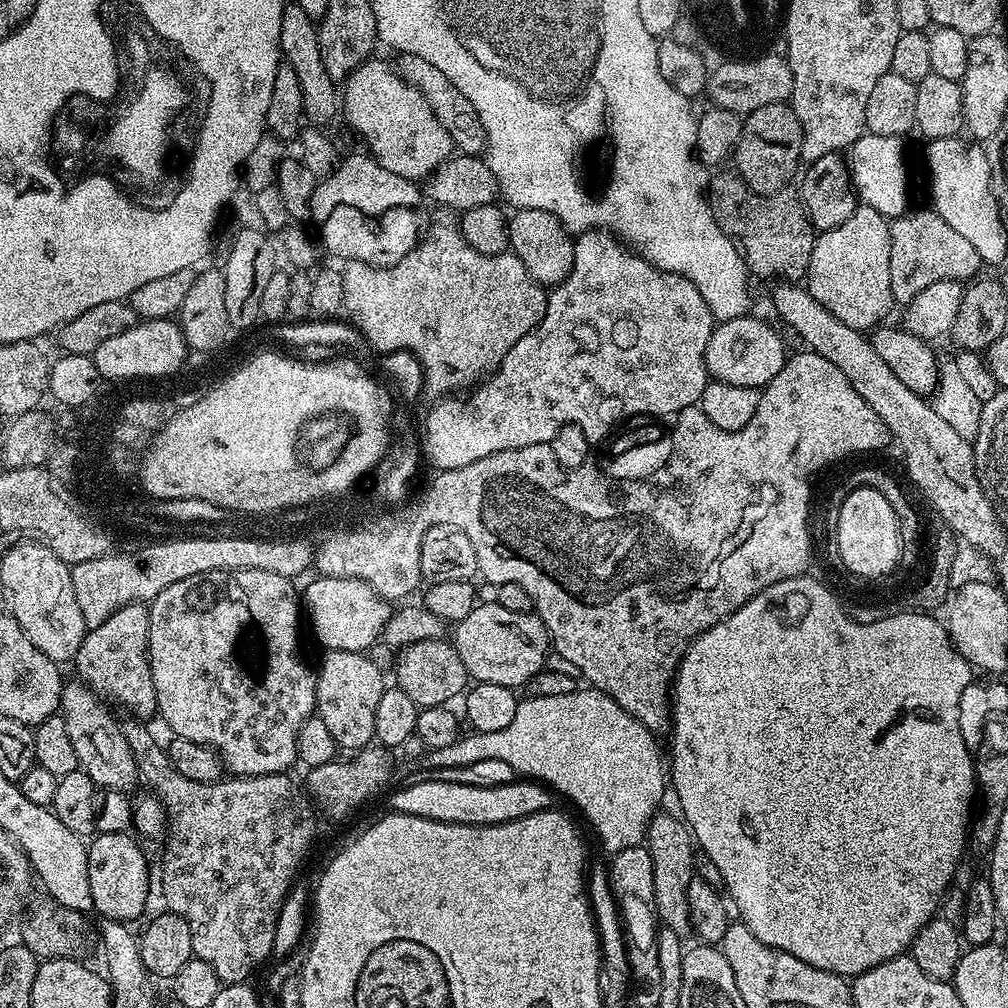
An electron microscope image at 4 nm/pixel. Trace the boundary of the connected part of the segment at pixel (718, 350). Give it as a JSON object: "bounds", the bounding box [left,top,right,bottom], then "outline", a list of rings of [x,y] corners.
{"bounds":[704,314,786,390],"outline":[[[749,314],[733,320],[722,320],[713,327],[704,355],[704,364],[712,380],[762,390],[774,378],[774,374],[782,370],[786,359],[783,338],[766,321],[755,320],[754,317]]]}

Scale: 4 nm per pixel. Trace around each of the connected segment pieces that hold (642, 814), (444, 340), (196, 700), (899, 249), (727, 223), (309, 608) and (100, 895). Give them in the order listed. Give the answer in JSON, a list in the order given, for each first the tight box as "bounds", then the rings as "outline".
[{"bounds":[422,686,666,854],"outline":[[[591,686],[583,687],[578,689],[577,692],[552,692],[549,696],[532,696],[529,700],[521,699],[514,710],[514,719],[506,726],[502,726],[502,730],[469,731],[469,736],[468,733],[461,735],[460,739],[450,742],[450,746],[425,751],[422,756],[422,760],[425,760],[423,763],[429,768],[442,768],[470,766],[471,763],[483,762],[487,759],[506,762],[521,777],[531,778],[533,781],[547,786],[553,793],[559,794],[561,792],[566,799],[573,800],[580,807],[581,814],[592,823],[597,838],[604,843],[604,848],[608,851],[608,854],[615,854],[627,848],[643,845],[648,835],[648,823],[661,807],[660,799],[664,796],[664,788],[666,792],[666,764],[665,761],[664,764],[660,761],[660,748],[656,745],[657,737],[650,730],[646,730],[646,726],[642,726],[642,722],[638,722],[638,718],[626,714],[626,710],[622,710],[622,706],[618,706],[618,702],[610,699],[605,692],[598,692]]]},{"bounds":[340,223,548,400],"outline":[[[455,223],[432,224],[429,228],[427,225],[415,246],[402,259],[386,268],[355,262],[345,263],[343,267],[340,272],[342,298],[351,326],[362,340],[364,335],[365,342],[377,348],[380,354],[410,353],[420,364],[423,393],[434,400],[459,393],[456,392],[459,388],[471,389],[495,372],[514,342],[538,326],[548,305],[548,292],[530,278],[512,251],[493,256],[478,254],[478,250],[462,238]]]},{"bounds":[148,568,316,777],"outline":[[[239,568],[236,571],[207,572],[204,576],[182,578],[182,582],[174,582],[174,586],[166,586],[162,594],[151,601],[148,609],[150,630],[148,631],[148,665],[152,671],[152,681],[156,691],[156,712],[168,723],[172,736],[181,736],[199,744],[207,744],[218,753],[223,767],[229,768],[233,777],[265,776],[275,772],[284,774],[291,764],[297,763],[296,739],[302,722],[306,722],[316,710],[316,672],[304,665],[300,657],[300,616],[302,620],[302,604],[298,599],[298,588],[291,579],[282,574],[270,574],[270,570]]]},{"bounds":[890,210,982,298],"outline":[[[909,210],[903,216],[895,217],[890,224],[890,290],[893,297],[911,298],[917,296],[926,286],[934,282],[958,280],[968,282],[982,268],[978,250],[953,230],[934,210],[915,212]]]},{"bounds":[706,171,817,282],"outline":[[[735,171],[720,172],[711,177],[706,185],[706,199],[712,217],[718,226],[736,244],[738,254],[753,277],[761,276],[771,282],[800,282],[808,275],[810,254],[814,250],[817,233],[804,213],[804,205],[799,199],[787,200],[784,194],[761,194],[752,191]]]},{"bounds":[302,575,390,652],"outline":[[[317,575],[315,579],[305,592],[303,589],[302,600],[306,605],[307,619],[308,616],[312,619],[312,632],[321,644],[321,649],[333,652],[364,652],[375,640],[381,639],[390,615],[389,601],[379,596],[366,582],[356,580],[353,576]]]},{"bounds":[87,832,148,922],"outline":[[[128,832],[99,834],[95,839],[93,844],[91,842],[87,845],[92,907],[96,912],[101,912],[104,920],[133,922],[132,920],[138,919],[143,914],[144,903],[148,900],[148,860],[144,857],[143,850],[136,845],[137,837]]]}]

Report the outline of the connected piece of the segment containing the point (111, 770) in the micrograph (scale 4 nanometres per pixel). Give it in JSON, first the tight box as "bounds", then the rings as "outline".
{"bounds":[60,678,138,793],"outline":[[[72,678],[69,684],[67,681],[60,689],[60,708],[66,722],[66,731],[70,733],[70,742],[74,746],[74,754],[78,754],[79,771],[85,772],[96,783],[97,788],[109,788],[110,790],[122,790],[131,793],[132,787],[138,784],[134,754],[130,754],[130,746],[126,746],[126,738],[120,729],[121,721],[115,720],[108,713],[110,710],[105,701],[101,700],[87,684]]]}

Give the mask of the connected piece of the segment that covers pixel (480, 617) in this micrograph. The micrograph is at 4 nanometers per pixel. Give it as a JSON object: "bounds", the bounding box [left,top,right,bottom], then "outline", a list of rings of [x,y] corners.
{"bounds":[450,602,550,690],"outline":[[[495,602],[477,603],[466,614],[466,618],[455,621],[456,633],[450,636],[450,642],[462,658],[469,677],[478,684],[497,684],[513,690],[520,690],[527,680],[532,680],[546,668],[550,655],[548,631],[539,616],[532,612],[514,614]]]}

